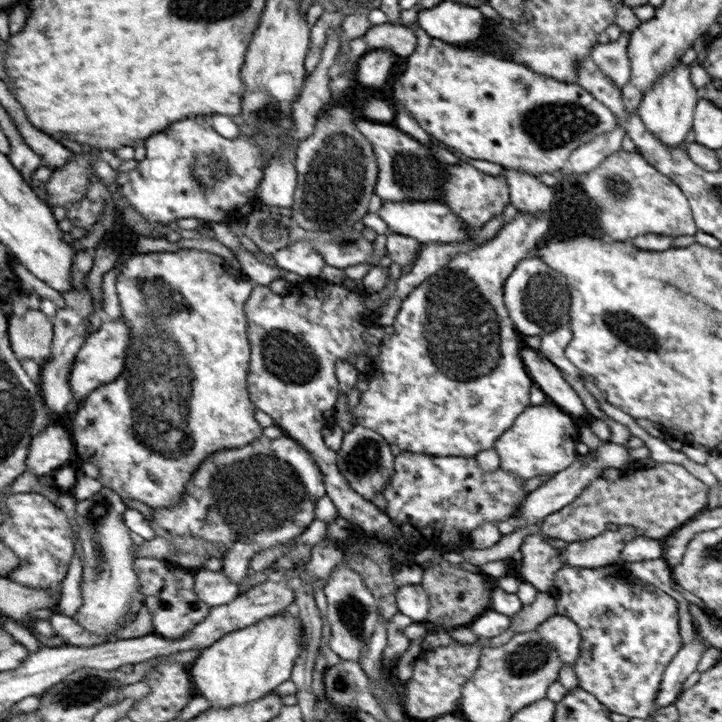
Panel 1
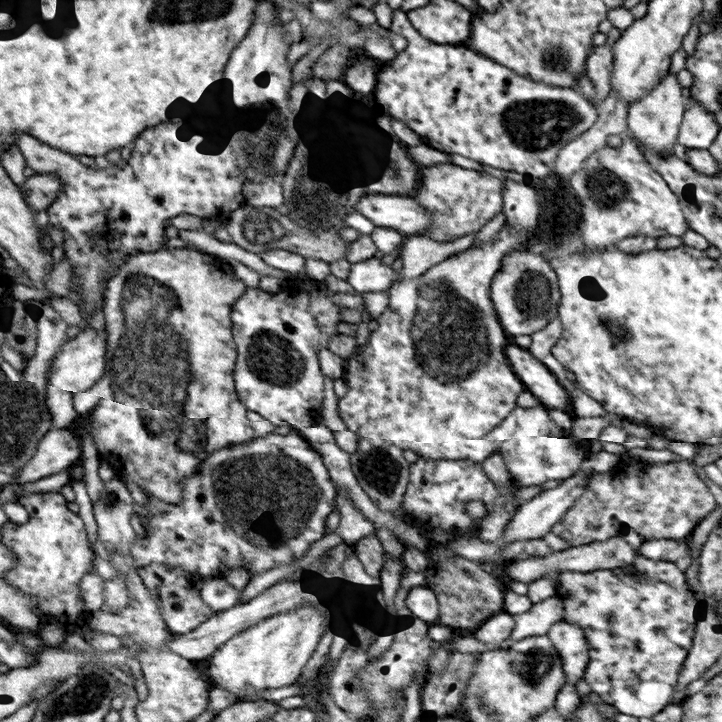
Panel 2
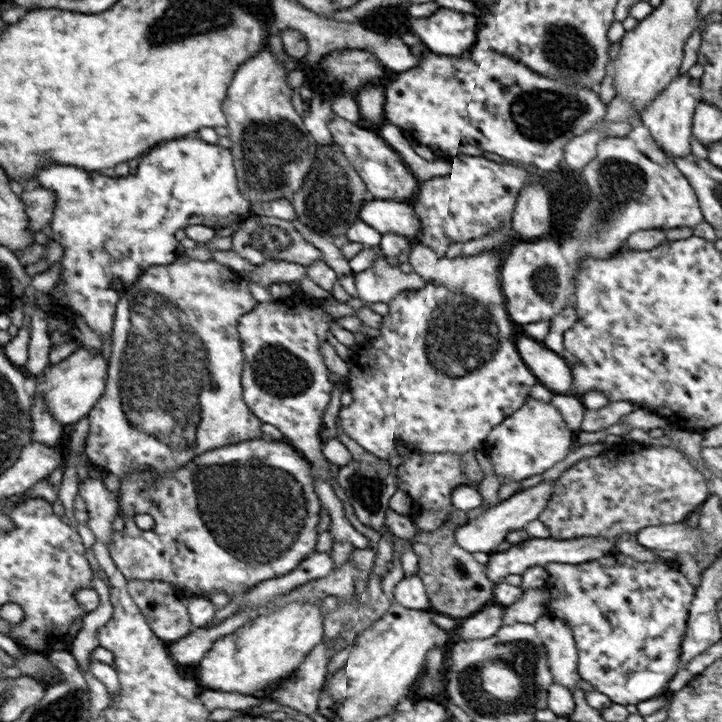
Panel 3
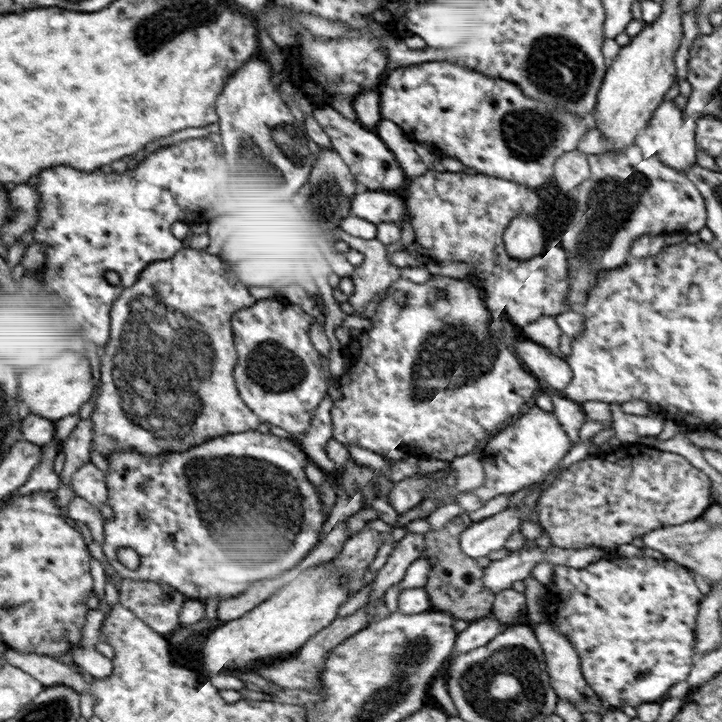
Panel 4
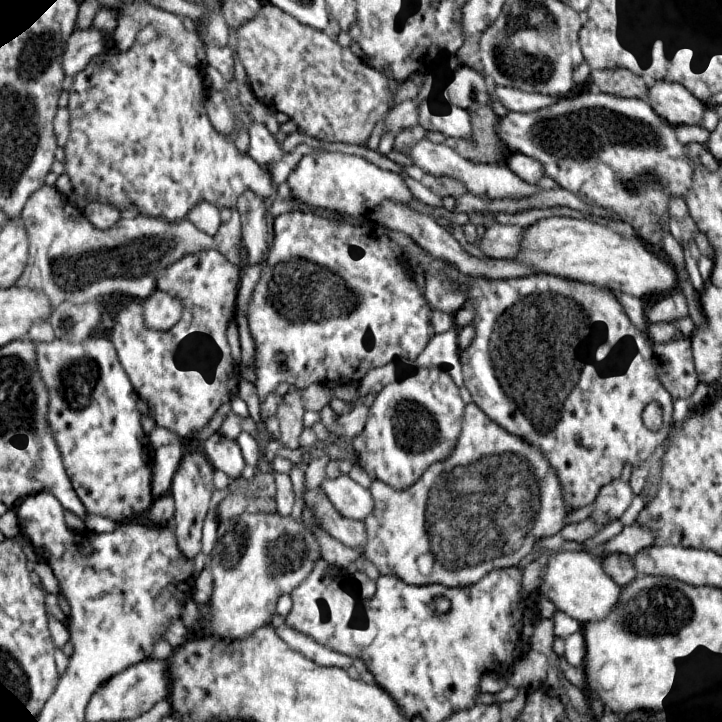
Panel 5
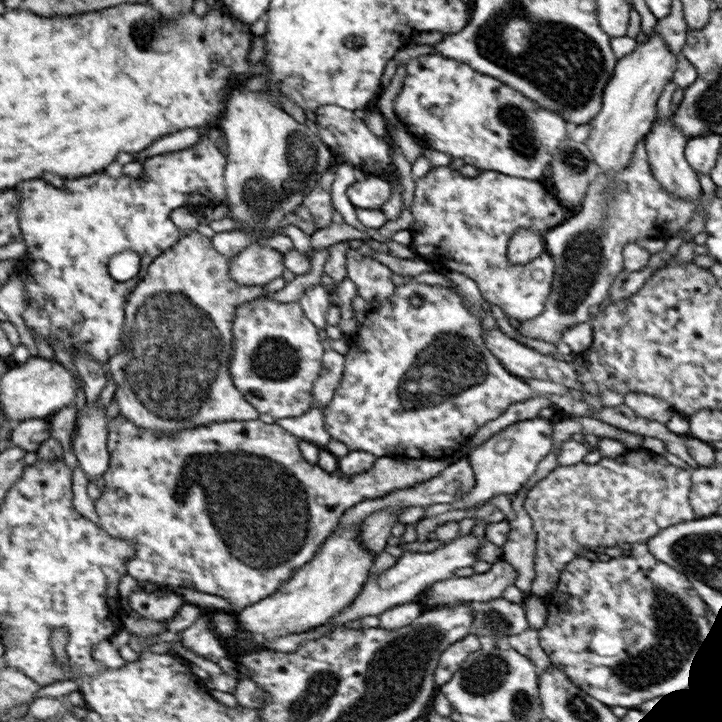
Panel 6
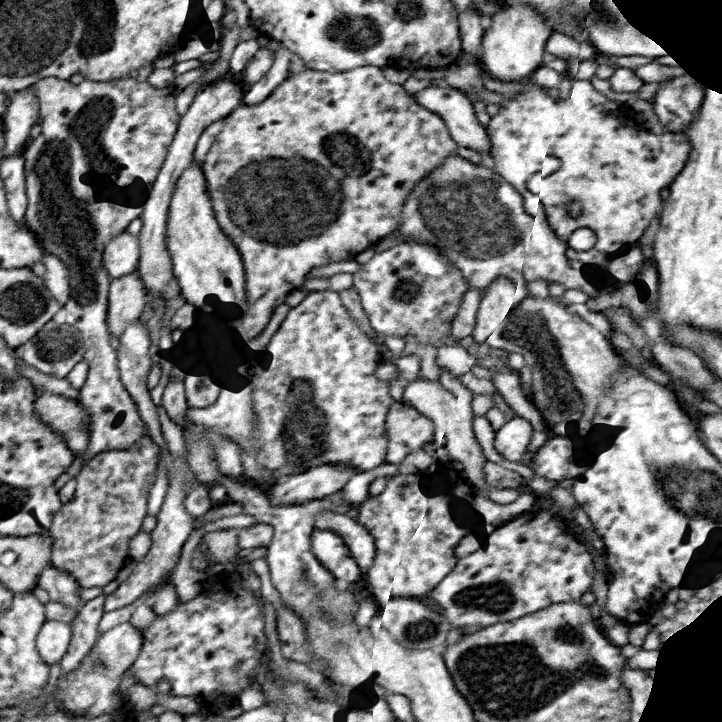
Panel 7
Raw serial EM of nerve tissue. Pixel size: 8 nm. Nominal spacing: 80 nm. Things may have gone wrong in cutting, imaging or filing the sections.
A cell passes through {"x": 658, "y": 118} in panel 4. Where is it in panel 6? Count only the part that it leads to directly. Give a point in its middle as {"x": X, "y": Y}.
{"x": 665, "y": 145}

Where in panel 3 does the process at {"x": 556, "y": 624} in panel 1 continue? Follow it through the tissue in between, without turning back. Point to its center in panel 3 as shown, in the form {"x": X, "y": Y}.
{"x": 563, "y": 654}

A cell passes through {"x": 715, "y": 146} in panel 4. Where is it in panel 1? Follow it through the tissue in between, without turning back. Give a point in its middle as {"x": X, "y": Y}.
{"x": 713, "y": 128}

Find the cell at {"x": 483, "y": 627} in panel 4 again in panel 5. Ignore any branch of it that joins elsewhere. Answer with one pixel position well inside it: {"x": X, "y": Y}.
{"x": 514, "y": 100}

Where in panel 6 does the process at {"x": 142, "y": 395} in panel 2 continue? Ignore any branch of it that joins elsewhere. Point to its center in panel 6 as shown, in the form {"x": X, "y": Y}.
{"x": 174, "y": 374}

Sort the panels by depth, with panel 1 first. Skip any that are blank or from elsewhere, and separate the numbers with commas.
1, 2, 3, 4, 5, 6, 7

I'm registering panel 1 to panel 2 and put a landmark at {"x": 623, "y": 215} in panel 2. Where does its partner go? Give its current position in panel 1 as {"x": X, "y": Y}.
{"x": 634, "y": 216}

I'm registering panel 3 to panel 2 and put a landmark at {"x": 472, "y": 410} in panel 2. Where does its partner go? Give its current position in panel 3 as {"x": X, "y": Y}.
{"x": 485, "y": 401}

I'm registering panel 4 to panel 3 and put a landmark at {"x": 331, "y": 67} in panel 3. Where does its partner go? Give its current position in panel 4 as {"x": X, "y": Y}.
{"x": 327, "y": 63}

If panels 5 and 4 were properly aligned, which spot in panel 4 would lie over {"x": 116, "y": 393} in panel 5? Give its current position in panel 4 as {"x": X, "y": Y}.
{"x": 487, "y": 158}

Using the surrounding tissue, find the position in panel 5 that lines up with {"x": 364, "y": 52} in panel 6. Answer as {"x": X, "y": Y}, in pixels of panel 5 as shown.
{"x": 121, "y": 556}

